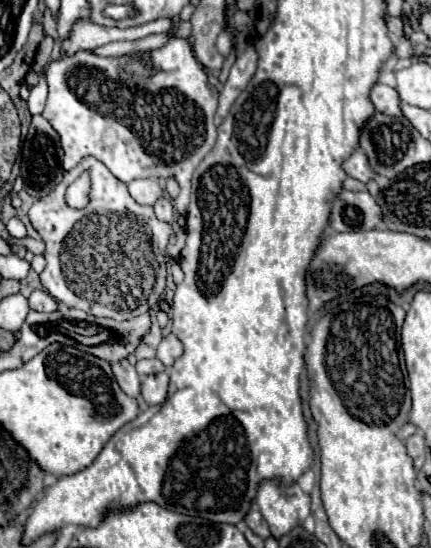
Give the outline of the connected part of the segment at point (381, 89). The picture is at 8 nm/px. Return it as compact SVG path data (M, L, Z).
M377 83L373 87L373 91L371 91L371 101L373 101L375 109L385 113L385 115L391 115L391 117L399 117L401 115L399 93L393 87L389 87L389 85Z

